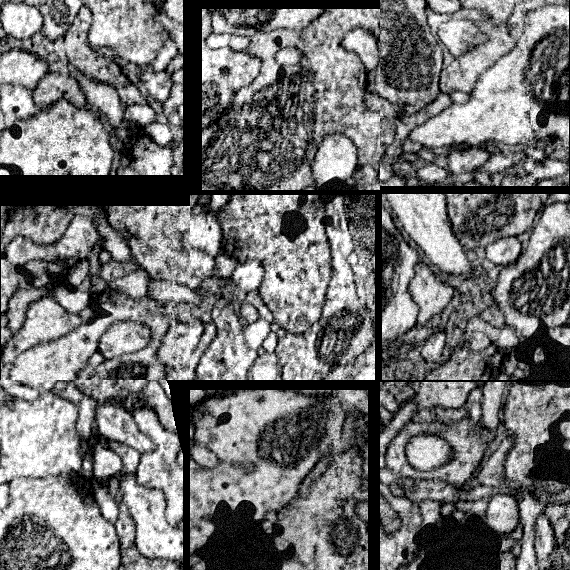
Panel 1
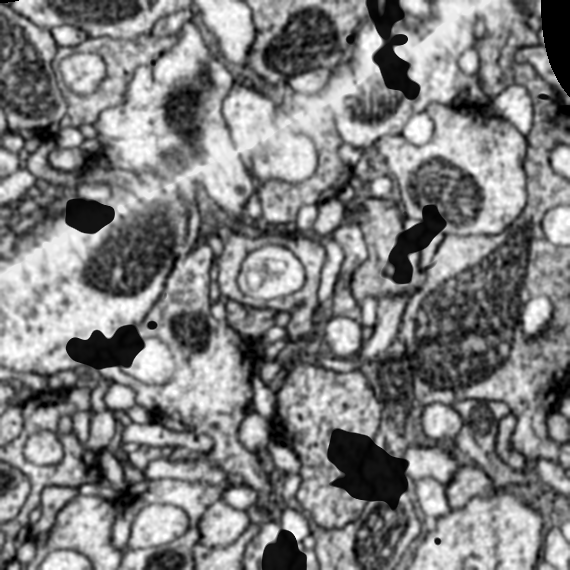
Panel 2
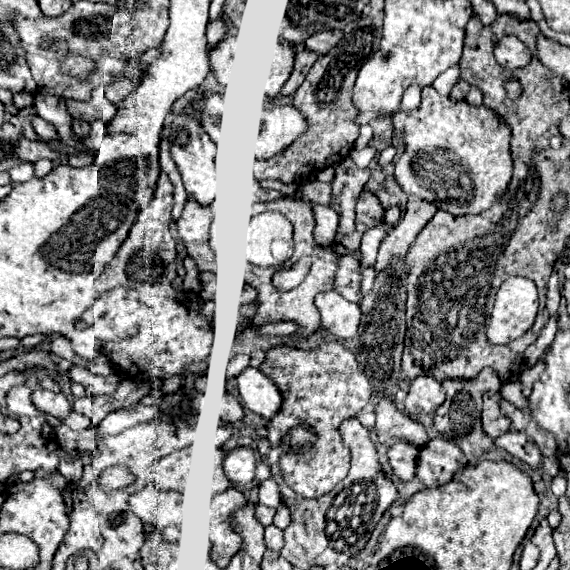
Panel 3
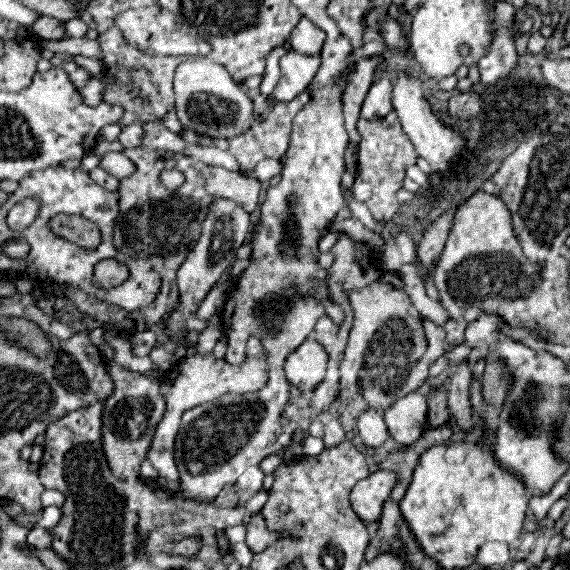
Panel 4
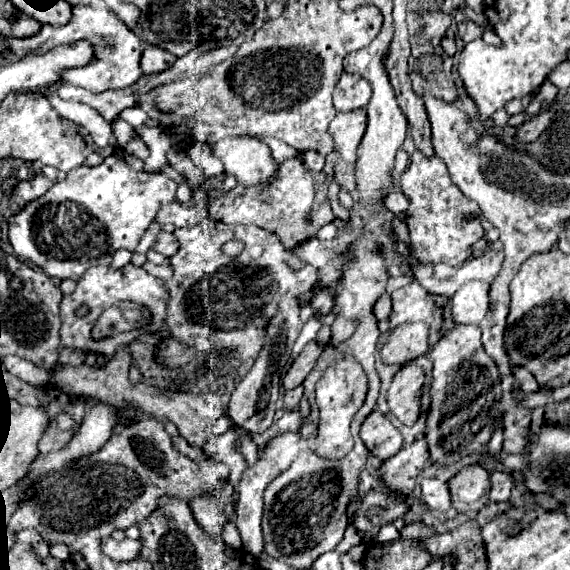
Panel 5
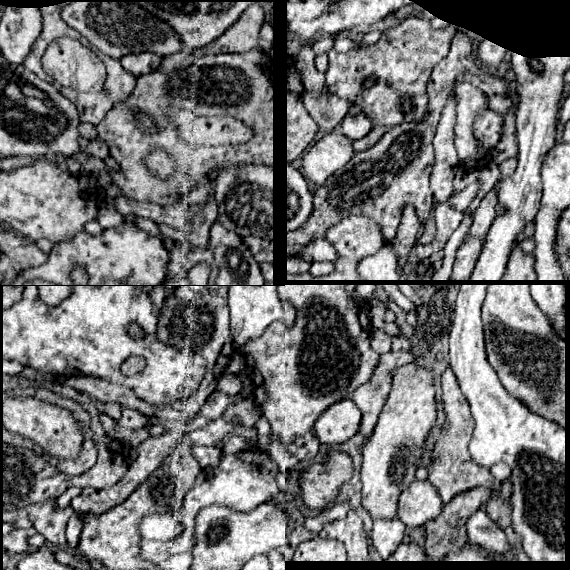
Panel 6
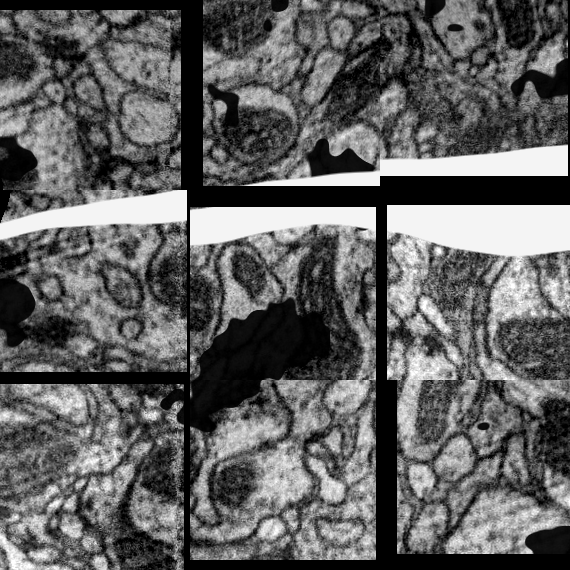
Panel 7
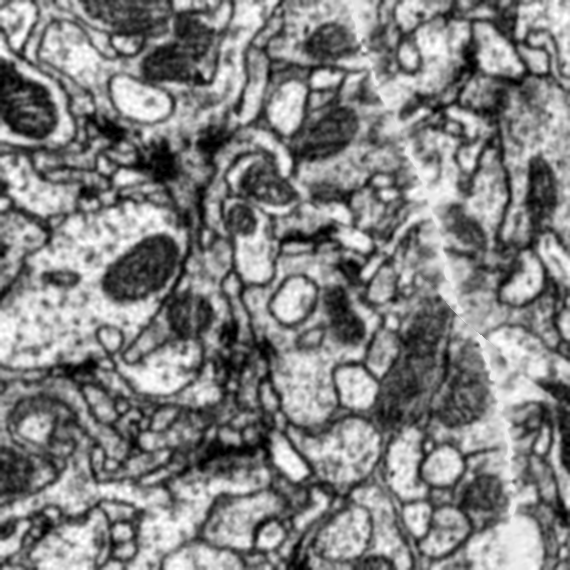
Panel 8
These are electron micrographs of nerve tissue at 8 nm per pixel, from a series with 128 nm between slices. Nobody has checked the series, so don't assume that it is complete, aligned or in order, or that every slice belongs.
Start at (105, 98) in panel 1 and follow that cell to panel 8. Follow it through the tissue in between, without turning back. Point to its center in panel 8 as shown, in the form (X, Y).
(482, 490)

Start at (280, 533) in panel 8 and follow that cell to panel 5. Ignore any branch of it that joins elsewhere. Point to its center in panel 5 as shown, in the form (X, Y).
(329, 565)

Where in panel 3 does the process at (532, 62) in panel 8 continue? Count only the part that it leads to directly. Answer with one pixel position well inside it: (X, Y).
(506, 5)

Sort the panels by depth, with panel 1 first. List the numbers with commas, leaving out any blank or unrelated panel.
1, 2, 3, 8, 6, 7, 4, 5

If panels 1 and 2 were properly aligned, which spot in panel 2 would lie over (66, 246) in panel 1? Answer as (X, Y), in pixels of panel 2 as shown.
(94, 439)

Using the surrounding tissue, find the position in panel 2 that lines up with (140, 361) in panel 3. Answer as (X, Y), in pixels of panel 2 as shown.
(182, 403)

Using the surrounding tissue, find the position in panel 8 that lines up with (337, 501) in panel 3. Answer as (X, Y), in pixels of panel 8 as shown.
(355, 567)

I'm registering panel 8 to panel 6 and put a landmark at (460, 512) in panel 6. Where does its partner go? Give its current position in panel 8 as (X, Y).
(488, 474)

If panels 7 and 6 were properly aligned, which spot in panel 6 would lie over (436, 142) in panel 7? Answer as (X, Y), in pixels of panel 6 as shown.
(457, 244)

